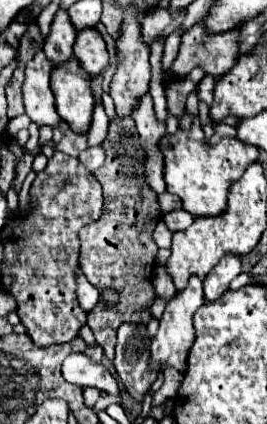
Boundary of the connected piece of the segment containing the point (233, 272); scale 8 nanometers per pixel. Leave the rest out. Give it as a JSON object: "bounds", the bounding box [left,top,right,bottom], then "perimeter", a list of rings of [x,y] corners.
{"bounds":[204,254,242,300],"perimeter":[[[226,254],[218,266],[214,266],[214,270],[208,272],[206,280],[204,280],[204,296],[206,300],[214,300],[220,298],[226,290],[228,284],[242,272],[242,260],[238,254]]]}

